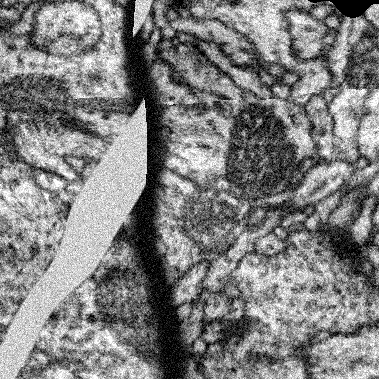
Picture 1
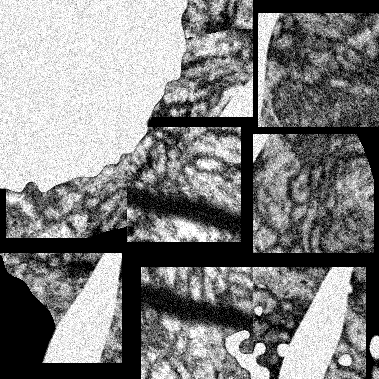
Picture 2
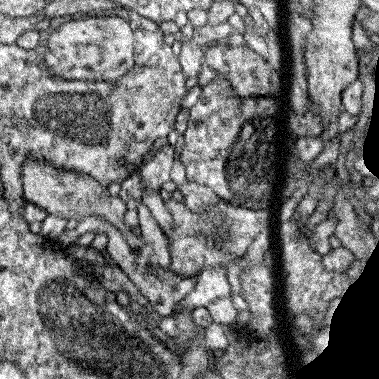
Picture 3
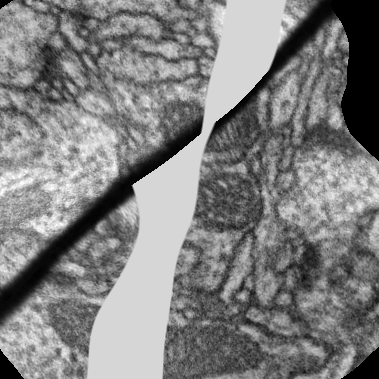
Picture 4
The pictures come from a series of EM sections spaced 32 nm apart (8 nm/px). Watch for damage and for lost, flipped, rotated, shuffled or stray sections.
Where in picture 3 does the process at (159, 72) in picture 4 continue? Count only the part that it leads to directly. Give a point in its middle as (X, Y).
(248, 75)

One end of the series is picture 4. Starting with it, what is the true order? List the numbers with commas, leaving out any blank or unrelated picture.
4, 1, 2, 3

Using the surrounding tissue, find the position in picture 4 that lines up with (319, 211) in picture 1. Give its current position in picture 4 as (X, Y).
(295, 127)

